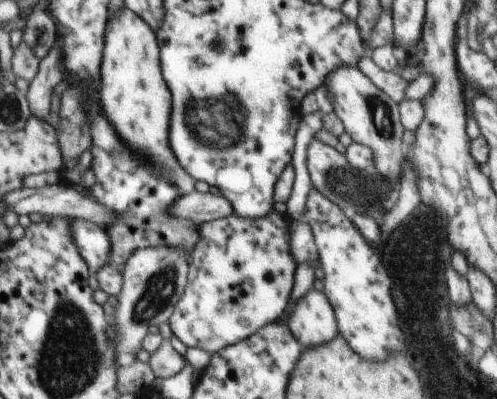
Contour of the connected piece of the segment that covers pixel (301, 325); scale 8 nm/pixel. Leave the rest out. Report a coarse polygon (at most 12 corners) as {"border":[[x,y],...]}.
{"border":[[320,286],[299,300],[287,327],[303,349],[339,334]]}

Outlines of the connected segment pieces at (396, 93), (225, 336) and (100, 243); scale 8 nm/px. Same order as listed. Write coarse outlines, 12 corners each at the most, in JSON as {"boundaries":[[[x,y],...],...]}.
{"boundaries":[[[370,53],[357,64],[360,72],[394,102],[405,99],[408,81],[397,71],[382,70]],[[292,219],[206,221],[168,322],[212,354],[280,321]],[[86,219],[71,235],[92,273],[110,264],[104,228]]]}

